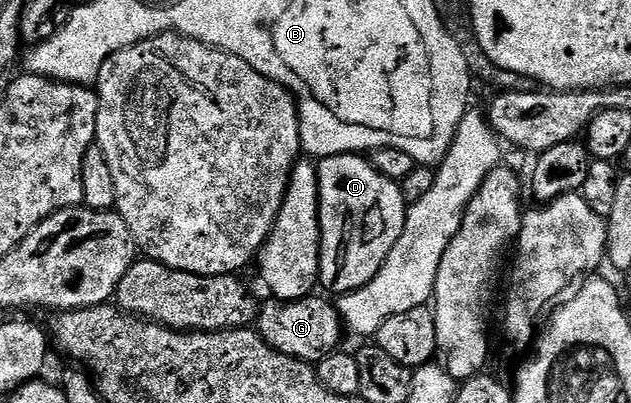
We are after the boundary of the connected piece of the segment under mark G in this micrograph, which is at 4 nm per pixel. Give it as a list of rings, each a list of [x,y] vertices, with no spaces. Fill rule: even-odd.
[[[320,295],[303,297],[299,301],[282,302],[267,299],[257,313],[257,332],[281,355],[289,355],[298,361],[317,363],[340,348],[339,340],[345,334],[343,318],[338,308]]]

